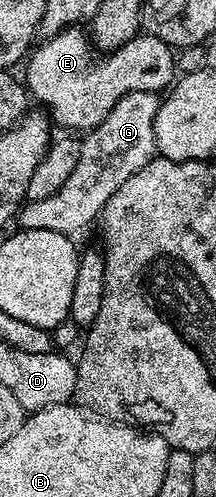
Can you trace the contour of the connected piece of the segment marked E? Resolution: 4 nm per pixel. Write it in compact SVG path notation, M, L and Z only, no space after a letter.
M70 28L60 34L49 36L42 41L42 45L29 54L24 68L24 83L29 94L40 104L50 115L51 120L70 129L87 131L94 128L111 112L115 103L128 92L152 92L158 93L165 90L176 75L176 55L173 48L159 38L152 37L145 33L135 35L132 41L126 42L117 50L103 55L93 50L89 36L81 32L81 28Z

